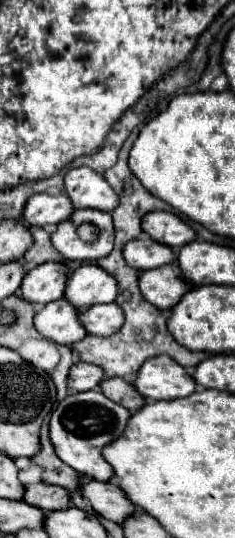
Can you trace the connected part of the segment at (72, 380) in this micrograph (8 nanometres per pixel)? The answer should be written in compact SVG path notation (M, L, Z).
M76 362L70 368L68 376L68 390L70 392L86 392L86 390L96 390L98 384L102 382L104 372L102 368L86 362Z

